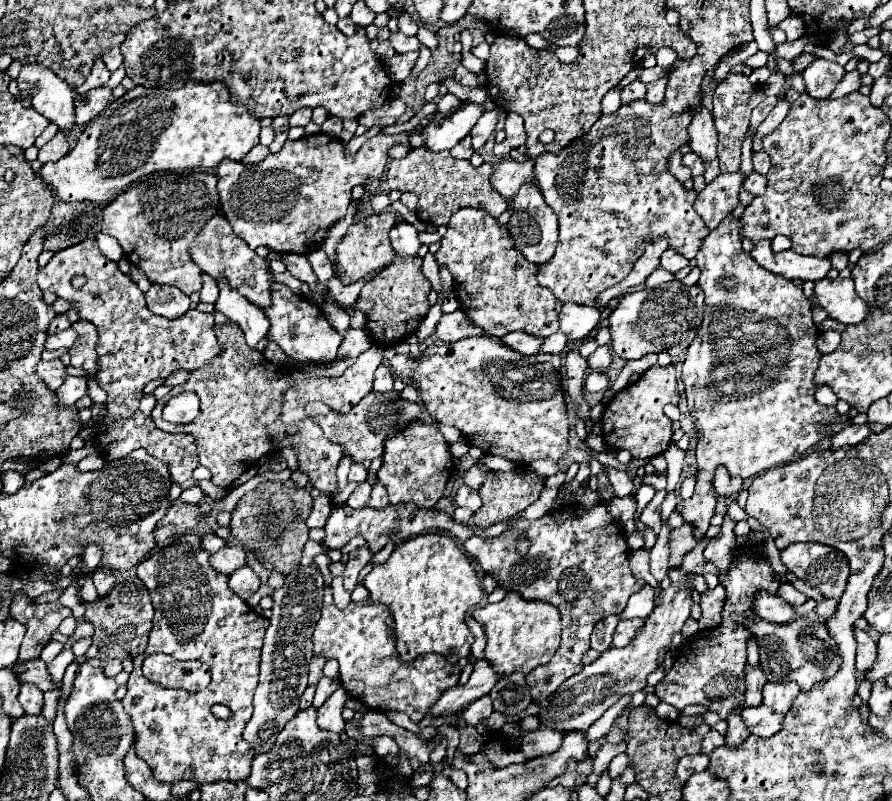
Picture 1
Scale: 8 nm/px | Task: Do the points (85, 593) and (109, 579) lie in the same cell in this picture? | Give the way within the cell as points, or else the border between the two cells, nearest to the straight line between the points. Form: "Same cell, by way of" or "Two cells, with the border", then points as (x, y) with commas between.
Two cells, with the border (91, 574), (92, 581), (94, 582), (95, 588), (97, 589), (97, 594), (99, 598)

